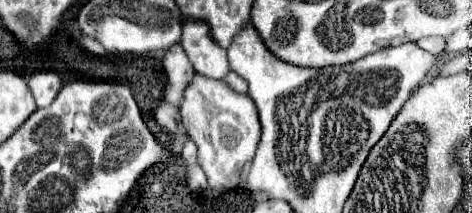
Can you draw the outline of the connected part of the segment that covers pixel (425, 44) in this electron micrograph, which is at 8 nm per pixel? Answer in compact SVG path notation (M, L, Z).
M421 38L415 44L419 44L421 48L425 48L427 52L433 52L433 54L441 54L443 48L445 48L445 40L443 38Z

